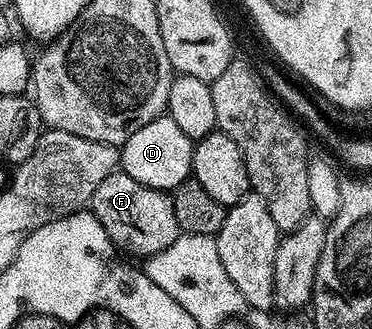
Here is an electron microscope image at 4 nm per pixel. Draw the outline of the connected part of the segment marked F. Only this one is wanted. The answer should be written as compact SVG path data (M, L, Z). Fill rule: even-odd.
M123 171L106 175L106 179L98 183L98 191L94 191L90 202L90 212L98 219L98 223L102 223L117 250L129 258L150 258L170 247L170 243L174 243L174 239L181 234L178 219L174 219L171 196L165 190L151 189L138 183L138 179L130 179L130 175Z

